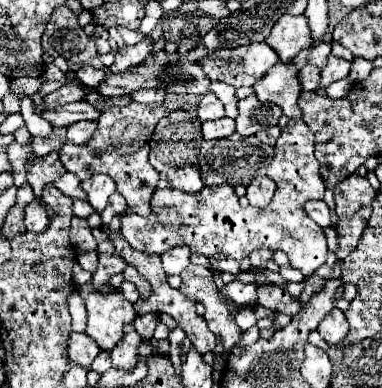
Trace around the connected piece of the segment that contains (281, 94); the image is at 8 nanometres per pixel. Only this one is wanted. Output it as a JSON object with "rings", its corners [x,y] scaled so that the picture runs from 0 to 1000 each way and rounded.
{"rings":[[[723,162],[675,214],[665,214],[665,245],[681,260],[702,260],[728,271],[749,302],[785,307],[780,245],[785,245],[785,209],[780,178],[754,162]]]}

